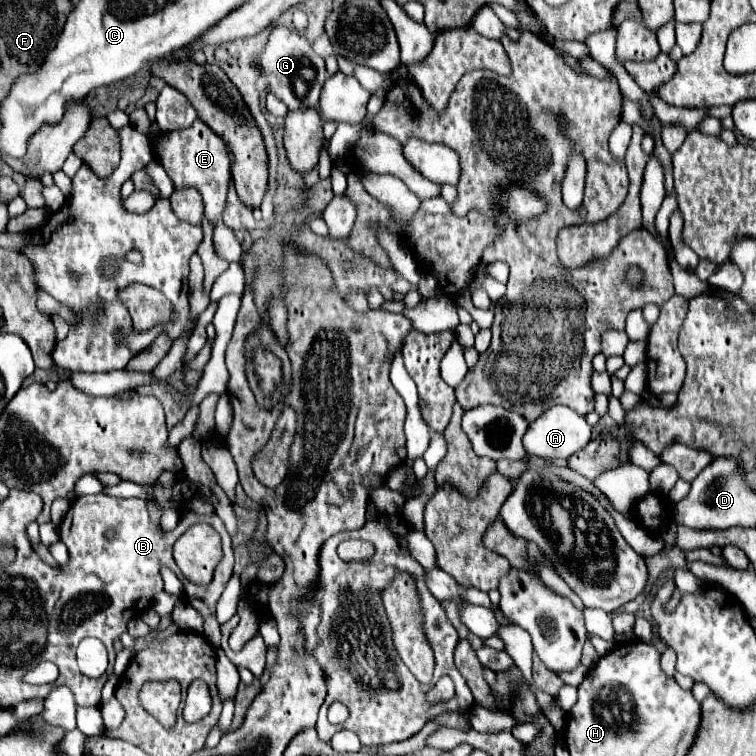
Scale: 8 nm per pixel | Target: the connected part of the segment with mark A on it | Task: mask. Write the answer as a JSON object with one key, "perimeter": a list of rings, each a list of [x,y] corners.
{"perimeter":[[[555,405],[543,413],[537,421],[533,421],[523,437],[523,445],[527,453],[543,457],[543,459],[569,459],[577,451],[581,451],[591,441],[591,427],[587,425],[585,417],[579,417],[573,409],[565,405]]]}

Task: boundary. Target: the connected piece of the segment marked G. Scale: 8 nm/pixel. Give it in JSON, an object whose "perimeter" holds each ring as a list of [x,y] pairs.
{"perimeter":[[[275,25],[265,49],[259,53],[259,67],[267,77],[267,93],[273,93],[289,109],[315,107],[319,103],[319,93],[325,83],[325,63],[299,31]]]}

